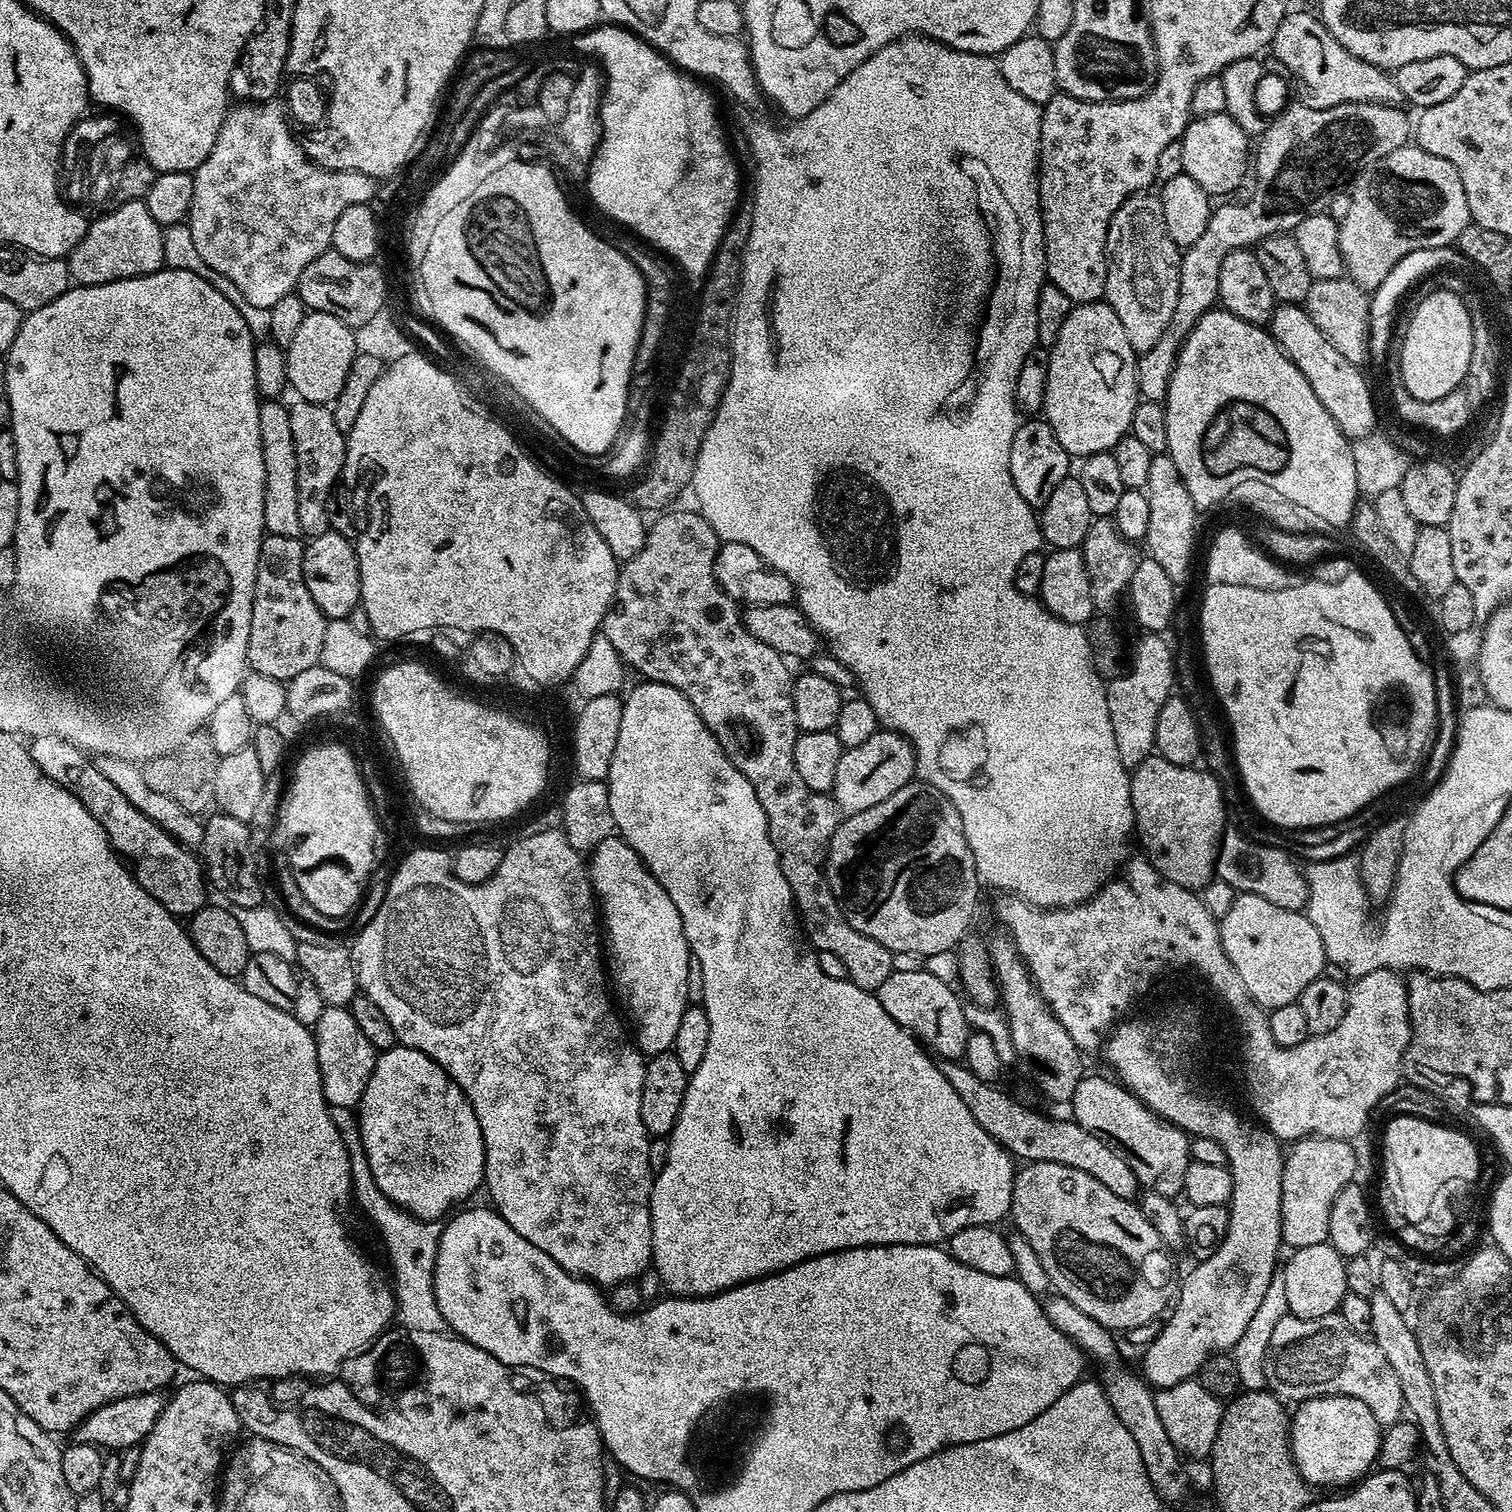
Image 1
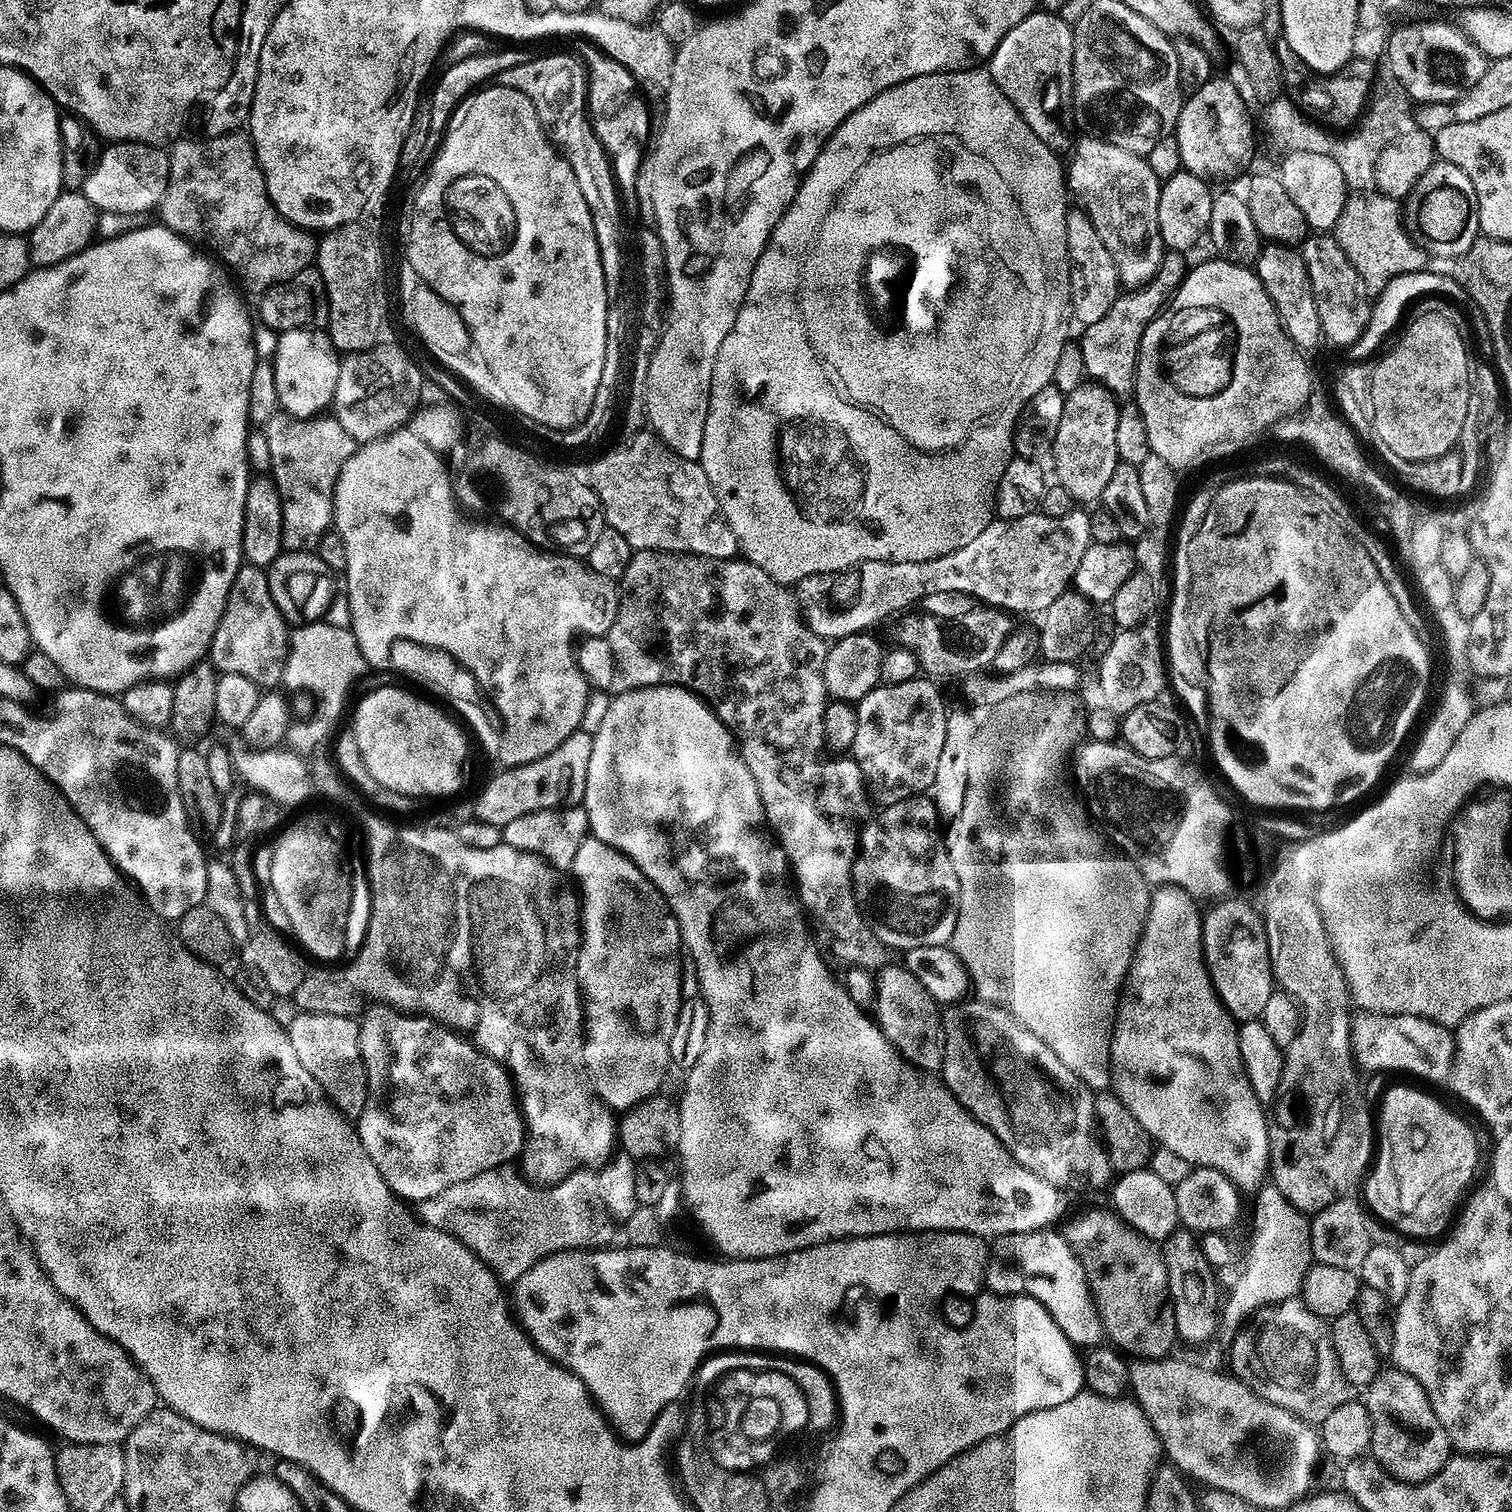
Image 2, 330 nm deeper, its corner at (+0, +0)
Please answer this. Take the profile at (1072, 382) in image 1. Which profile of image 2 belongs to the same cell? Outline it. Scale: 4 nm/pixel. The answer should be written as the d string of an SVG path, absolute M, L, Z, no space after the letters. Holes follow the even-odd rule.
M1084 382L1080 387L1064 397L1062 422L1050 460L1056 463L1055 479L1072 495L1073 501L1096 504L1106 482L1110 482L1116 465L1120 463L1118 445L1114 443L1114 426L1120 413L1120 404L1111 392L1095 382Z

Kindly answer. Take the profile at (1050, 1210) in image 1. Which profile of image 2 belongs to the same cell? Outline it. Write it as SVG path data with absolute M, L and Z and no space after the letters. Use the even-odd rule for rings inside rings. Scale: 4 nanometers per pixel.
M1112 1216L1069 1219L1068 1242L1084 1263L1084 1273L1092 1287L1092 1301L1100 1315L1105 1337L1109 1341L1112 1339L1111 1343L1129 1357L1163 1360L1171 1353L1168 1351L1174 1341L1174 1329L1165 1315L1168 1275L1161 1245L1134 1230L1124 1220Z

